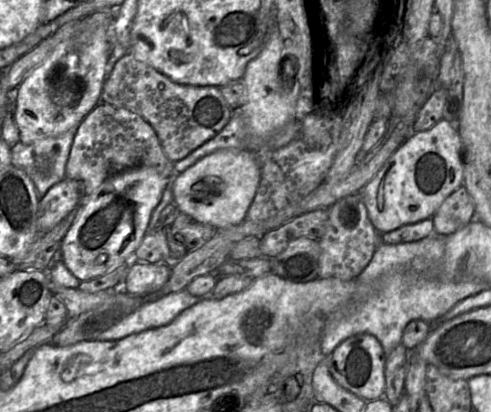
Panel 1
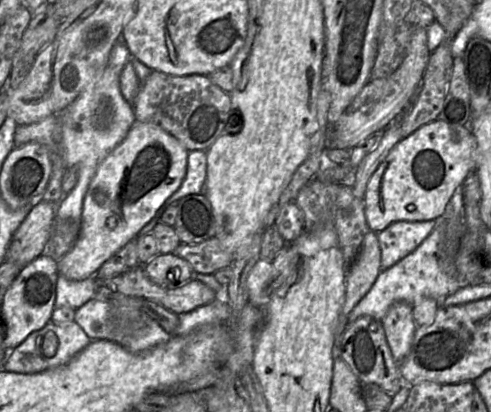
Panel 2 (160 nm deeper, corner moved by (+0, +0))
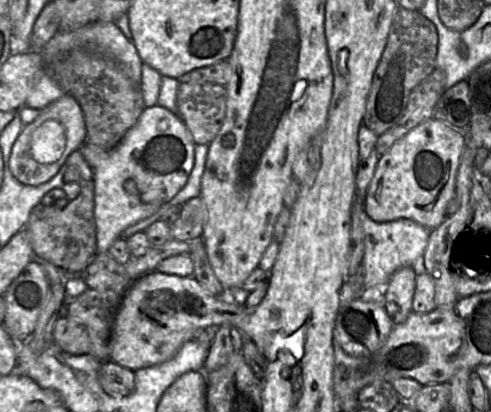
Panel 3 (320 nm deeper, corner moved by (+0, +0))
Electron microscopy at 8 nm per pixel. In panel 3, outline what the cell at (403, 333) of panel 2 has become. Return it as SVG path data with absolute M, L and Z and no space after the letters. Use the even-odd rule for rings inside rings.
M405 266L395 271L386 285L384 306L394 325L405 322L413 312L416 275L412 266Z

